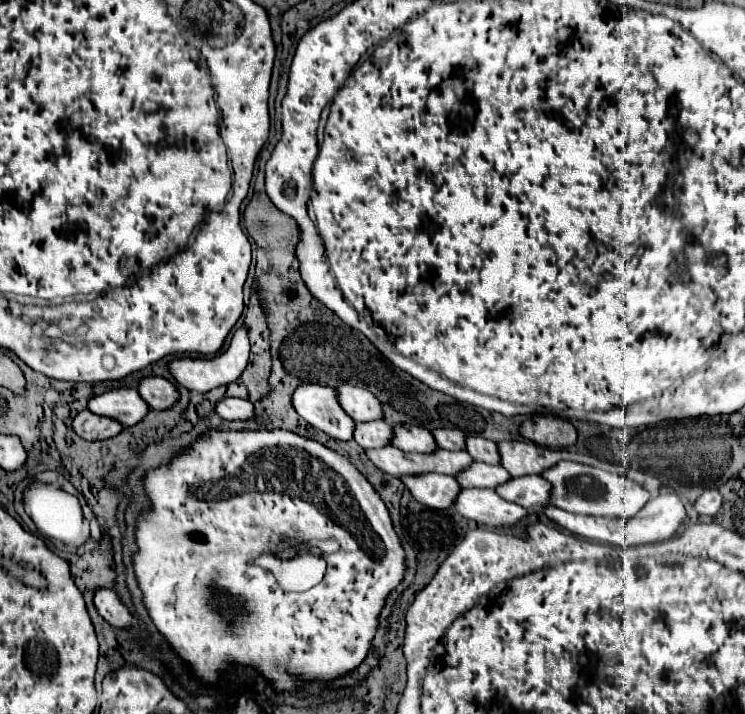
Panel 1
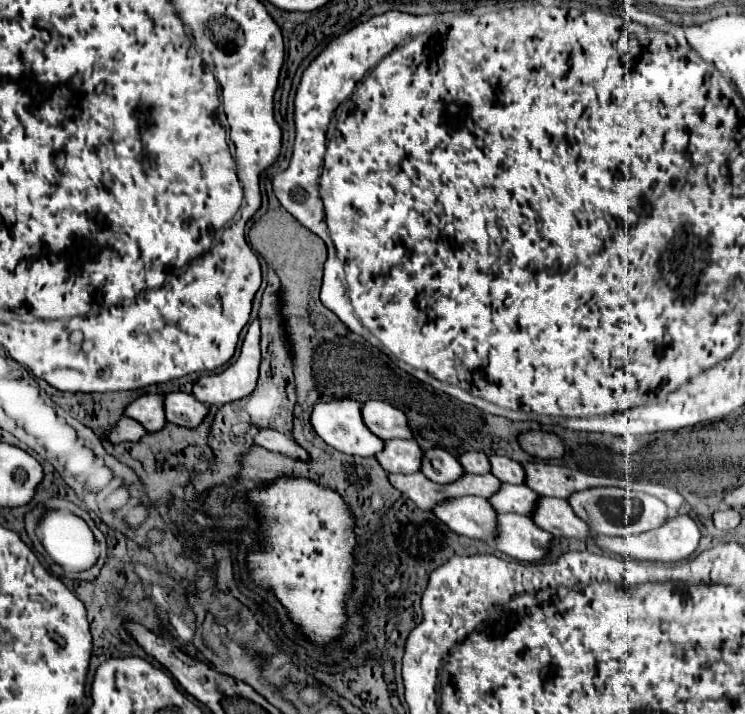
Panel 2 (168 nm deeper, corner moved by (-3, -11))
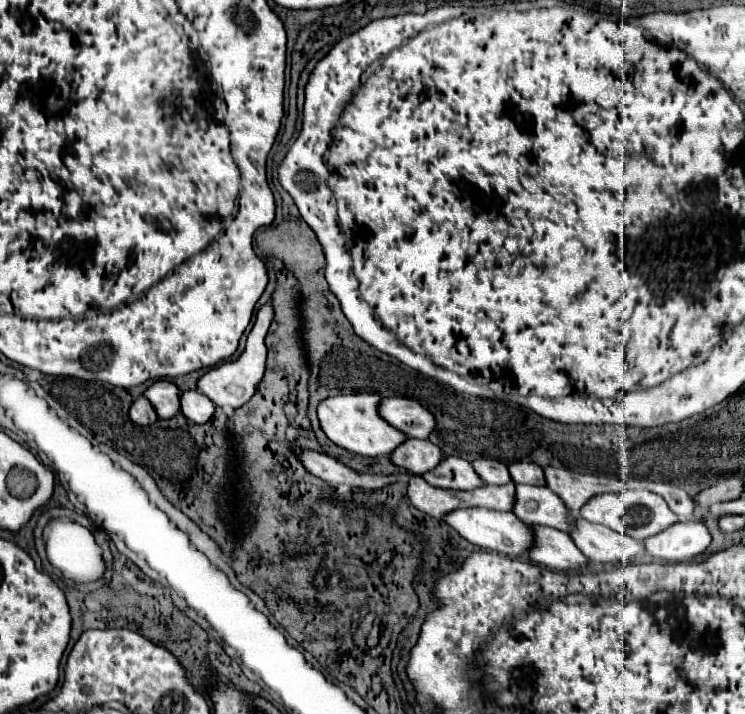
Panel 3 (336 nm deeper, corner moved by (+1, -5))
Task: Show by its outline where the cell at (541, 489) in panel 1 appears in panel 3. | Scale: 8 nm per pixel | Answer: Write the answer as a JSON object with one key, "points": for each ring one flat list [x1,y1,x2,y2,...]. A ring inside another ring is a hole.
{"points":[[579,518,575,522,575,532,571,538,579,546,579,550,597,564,629,564,645,554,645,548,639,540,613,532,607,526,587,522]]}

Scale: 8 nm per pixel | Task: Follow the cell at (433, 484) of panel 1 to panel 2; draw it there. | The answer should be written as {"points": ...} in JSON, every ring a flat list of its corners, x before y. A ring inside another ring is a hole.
{"points":[[461,496,455,500,447,500,447,504,439,504,433,514,461,536,489,542,495,532,497,512,485,498,479,496]]}

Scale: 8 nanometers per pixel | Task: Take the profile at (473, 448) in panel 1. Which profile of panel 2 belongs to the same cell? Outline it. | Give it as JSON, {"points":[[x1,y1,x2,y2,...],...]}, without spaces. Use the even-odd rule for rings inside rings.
{"points":[[489,456,489,464,491,464,491,474,497,476,501,482,523,484,525,474,519,462,509,460,507,456]]}

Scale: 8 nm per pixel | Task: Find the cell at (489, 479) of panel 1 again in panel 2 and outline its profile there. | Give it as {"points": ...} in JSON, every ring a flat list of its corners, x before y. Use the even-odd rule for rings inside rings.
{"points":[[503,484,503,488,499,488,499,492,495,492,495,496,491,496,489,504,497,512,517,512,517,514,531,516,537,498,539,498,539,494,533,492,531,488,527,488,525,484,521,484,521,486]]}

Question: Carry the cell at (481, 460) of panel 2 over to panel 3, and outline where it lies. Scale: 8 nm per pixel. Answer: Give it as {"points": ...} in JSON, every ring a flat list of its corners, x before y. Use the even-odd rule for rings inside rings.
{"points":[[479,458,473,462,475,472,481,476,481,480,485,480,487,484,511,484,511,474,507,470,507,466,503,462,495,462,493,458]]}

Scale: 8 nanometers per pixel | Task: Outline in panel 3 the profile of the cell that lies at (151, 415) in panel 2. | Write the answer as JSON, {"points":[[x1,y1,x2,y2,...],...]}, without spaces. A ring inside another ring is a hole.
{"points":[[169,380,153,382,147,388,145,396,155,406,159,418,173,418,179,412,179,388]]}

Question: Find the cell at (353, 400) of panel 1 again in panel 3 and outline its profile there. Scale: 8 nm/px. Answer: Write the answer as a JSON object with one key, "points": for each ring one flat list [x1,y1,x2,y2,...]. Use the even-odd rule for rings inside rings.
{"points":[[385,398,379,406,379,412,391,426,409,438,425,440,429,438,431,430,435,430,435,418,431,418,431,412,411,398]]}

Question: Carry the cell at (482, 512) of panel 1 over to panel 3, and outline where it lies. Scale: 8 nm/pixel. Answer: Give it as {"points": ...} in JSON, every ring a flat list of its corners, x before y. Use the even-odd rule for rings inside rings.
{"points":[[533,526,535,546,527,552,527,556,541,566,551,570,585,570,589,566,589,558,575,546,567,532,547,528,547,526]]}

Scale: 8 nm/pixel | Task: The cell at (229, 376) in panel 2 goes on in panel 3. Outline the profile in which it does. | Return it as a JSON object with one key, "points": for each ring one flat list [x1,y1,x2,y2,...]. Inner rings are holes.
{"points":[[271,302,263,304,257,312,257,320,255,320,255,326,247,338,247,350,233,362,225,362,225,364,219,364,215,368,211,368,207,374,203,374,203,378,199,380,199,390,219,408,225,408,225,406,231,406,231,408,239,408,243,406,245,402,249,402,259,386,259,382,263,380,263,374,265,374,265,358,267,358,267,348,265,348,265,336,267,336,267,330,271,326,271,318,273,318,273,306]]}

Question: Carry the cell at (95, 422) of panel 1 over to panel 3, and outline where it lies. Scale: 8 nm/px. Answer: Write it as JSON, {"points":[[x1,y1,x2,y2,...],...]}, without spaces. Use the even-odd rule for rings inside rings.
{"points":[[141,396,141,398,137,398,137,400,133,402,133,406,131,406,131,410,129,410,129,416,131,416,131,420,133,420,135,424,141,424,141,426,149,426,149,424,153,424,153,422,159,418,159,416,155,414,151,402,149,402,145,396]]}

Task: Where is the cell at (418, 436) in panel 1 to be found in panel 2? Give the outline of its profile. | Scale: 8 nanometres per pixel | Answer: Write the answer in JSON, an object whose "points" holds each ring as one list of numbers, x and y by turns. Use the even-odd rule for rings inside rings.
{"points":[[431,448,425,452,421,472,437,484,449,484,461,478,463,468,459,460,449,452,443,452,443,448]]}

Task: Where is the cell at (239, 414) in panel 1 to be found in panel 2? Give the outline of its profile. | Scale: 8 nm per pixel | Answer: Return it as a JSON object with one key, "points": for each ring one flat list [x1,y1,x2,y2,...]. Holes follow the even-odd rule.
{"points":[[271,428,259,430,255,436,255,444,263,446,267,450,273,450,273,452,281,452,281,454,287,454,293,458,307,460,307,452,303,448,299,448,287,434,281,434,281,432,271,430]]}

